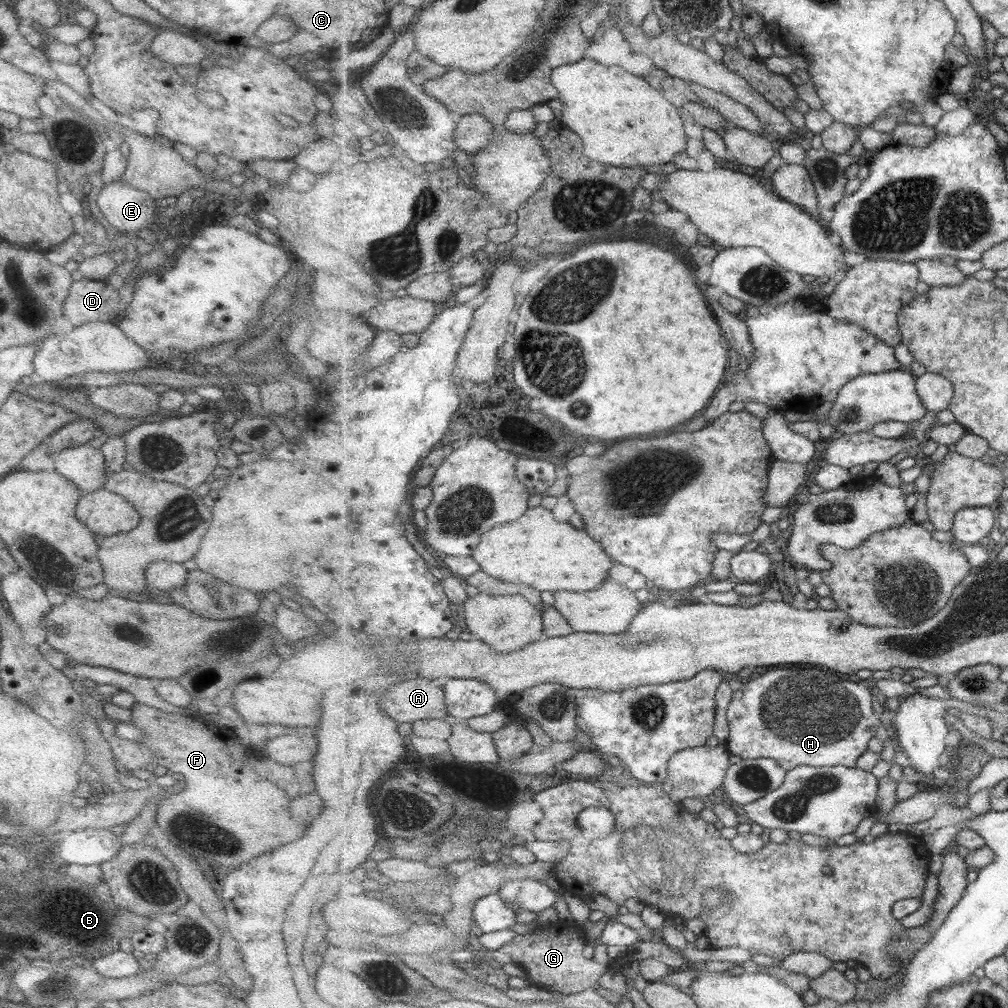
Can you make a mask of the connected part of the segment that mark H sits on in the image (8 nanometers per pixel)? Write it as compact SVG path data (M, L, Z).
M801 663L795 664L795 666L789 666L789 668L781 668L781 666L780 668L773 668L760 677L750 680L746 685L743 685L741 689L733 693L732 701L727 708L729 737L727 738L726 743L728 749L732 755L739 756L741 759L774 758L787 770L793 770L794 768L802 767L803 765L816 767L843 765L849 768L855 768L858 766L859 758L869 751L871 739L880 735L880 731L884 729L883 722L875 718L871 695L872 692L868 686L863 686L861 682L849 682L849 680L843 680L840 673L827 667L815 666L809 668L809 666L803 666L803 663Z

